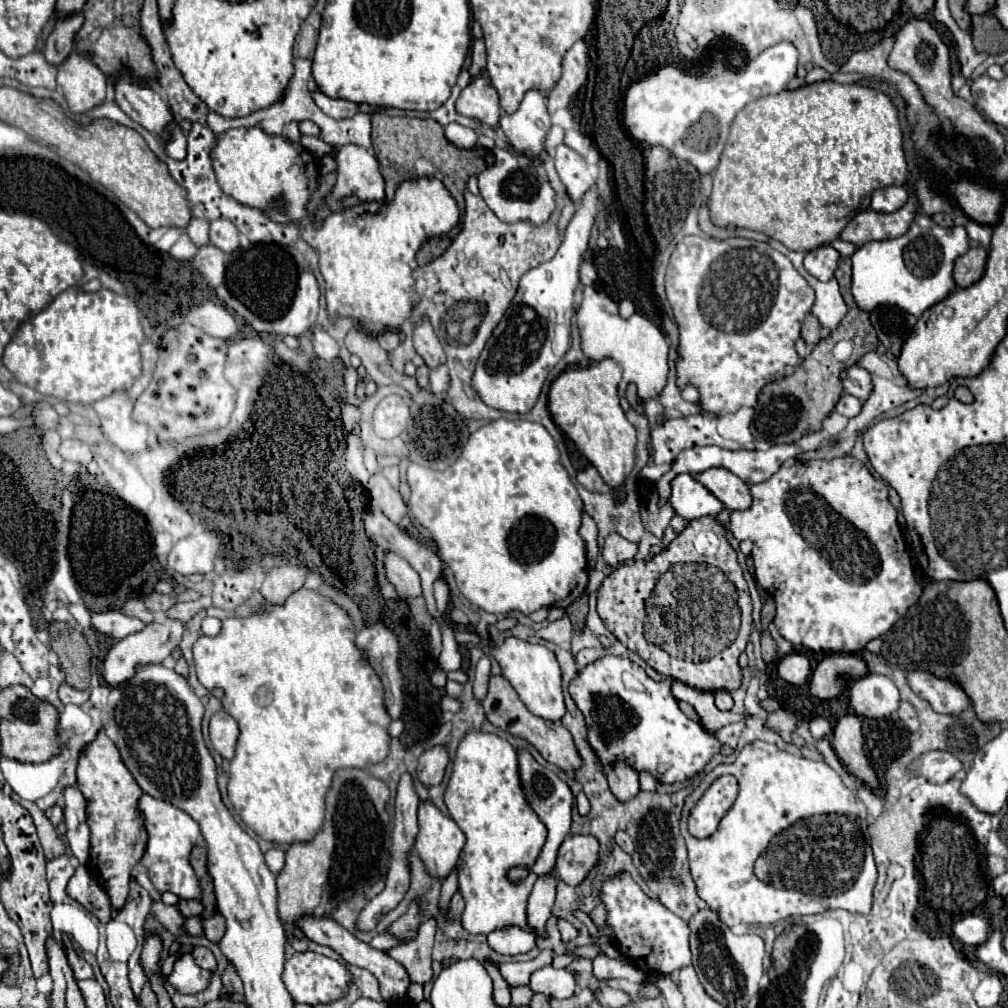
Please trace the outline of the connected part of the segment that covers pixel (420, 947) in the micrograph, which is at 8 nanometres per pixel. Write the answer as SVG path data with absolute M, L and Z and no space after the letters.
M431 918L419 928L415 940L407 944L397 944L391 950L387 950L387 954L393 960L397 960L399 964L407 968L411 982L417 982L421 986L435 978L431 968L431 950L435 942L435 930L437 930L437 922L435 918Z

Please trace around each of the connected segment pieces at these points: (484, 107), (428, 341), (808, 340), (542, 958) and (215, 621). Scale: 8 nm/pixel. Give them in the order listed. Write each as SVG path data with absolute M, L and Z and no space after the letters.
M481 70L471 78L471 82L463 88L459 100L457 100L457 112L461 116L475 118L479 122L485 122L489 126L497 126L501 106L499 106L499 94L491 84L491 78L487 70Z
M421 316L421 320L417 322L415 330L413 330L413 346L417 350L417 354L425 360L425 364L429 368L435 368L439 364L445 362L445 354L443 348L433 332L433 326L429 322L427 316Z
M809 314L809 316L803 320L801 338L805 340L805 344L807 344L809 350L821 340L821 326L819 326L819 320L817 320L813 314Z
M543 950L535 960L531 962L506 962L500 963L497 968L505 982L509 986L519 986L519 984L529 984L529 974L541 966L545 966L547 960L553 960L553 950Z
M207 616L207 618L203 618L203 622L201 622L201 630L203 630L203 634L207 634L207 636L215 636L215 634L219 632L219 626L221 626L219 618L213 618L213 616Z

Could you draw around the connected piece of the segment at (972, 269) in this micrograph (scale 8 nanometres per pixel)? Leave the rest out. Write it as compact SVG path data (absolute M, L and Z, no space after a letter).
M971 248L967 254L959 256L953 270L957 288L969 288L971 284L975 284L983 276L985 260L987 260L985 248Z

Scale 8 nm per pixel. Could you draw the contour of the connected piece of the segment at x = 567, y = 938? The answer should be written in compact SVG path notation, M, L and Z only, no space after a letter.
M558 919L558 929L561 933L563 942L566 944L578 936L577 929L564 919Z

